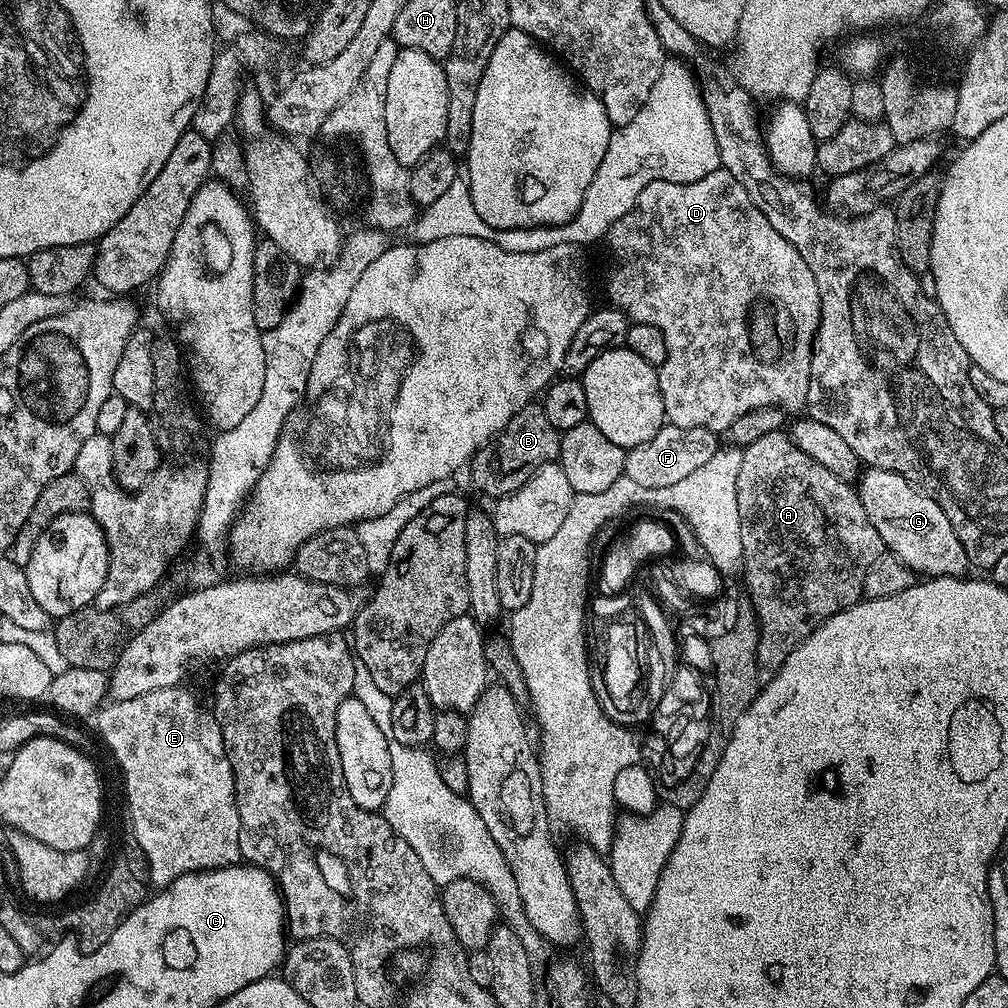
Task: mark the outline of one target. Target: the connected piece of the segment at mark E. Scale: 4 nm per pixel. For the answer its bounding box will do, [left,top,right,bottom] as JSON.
[95,686,241,889]

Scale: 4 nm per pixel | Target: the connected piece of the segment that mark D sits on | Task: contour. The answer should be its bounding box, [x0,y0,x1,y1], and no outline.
[606,166,820,434]

